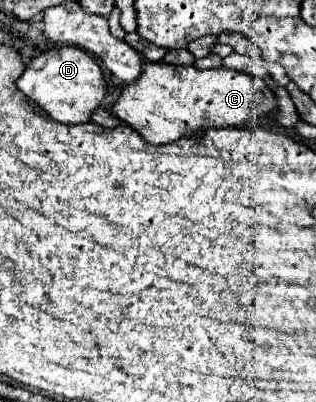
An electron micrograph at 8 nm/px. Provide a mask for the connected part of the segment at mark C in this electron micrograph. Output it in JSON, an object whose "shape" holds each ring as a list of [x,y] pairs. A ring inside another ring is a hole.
{"shape":[[[144,62],[138,80],[134,80],[132,84],[124,84],[112,104],[112,114],[116,114],[122,122],[134,128],[150,144],[170,144],[182,136],[200,136],[202,130],[208,128],[238,126],[252,120],[256,110],[264,116],[276,110],[276,98],[272,98],[272,92],[266,88],[264,82],[230,68],[198,70],[194,66],[172,66],[164,62]]]}

